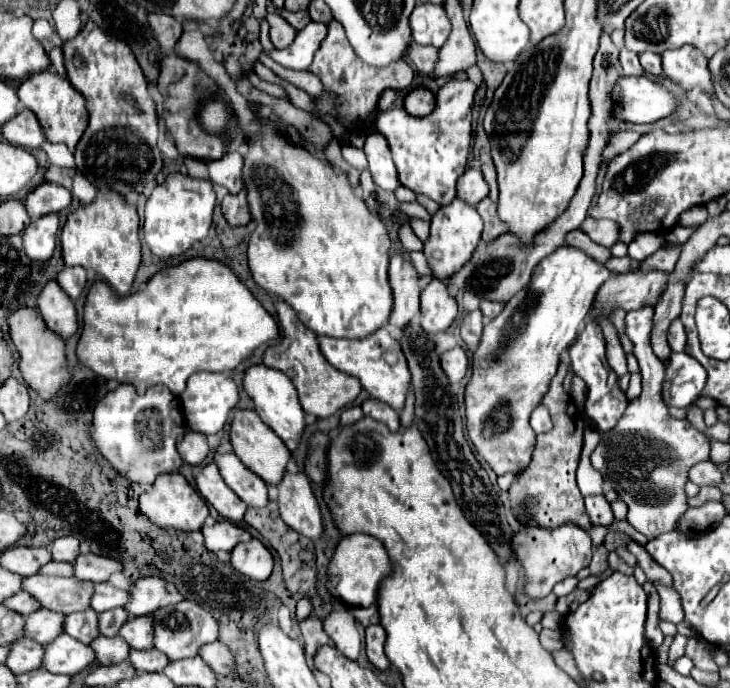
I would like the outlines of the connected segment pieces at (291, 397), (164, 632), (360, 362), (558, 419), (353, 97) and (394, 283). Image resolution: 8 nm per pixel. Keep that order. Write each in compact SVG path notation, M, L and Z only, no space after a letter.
M263 363L253 365L243 375L243 389L253 399L255 411L265 425L269 425L283 441L289 441L289 439L299 441L299 437L305 429L305 413L299 405L295 385L289 381L289 377L285 373L281 373L279 369L265 367Z
M181 601L177 605L171 605L169 609L159 609L157 613L153 613L153 617L155 617L155 647L161 649L171 661L197 657L203 645L219 639L217 619L193 601Z
M381 327L363 339L335 339L327 335L317 335L317 341L319 341L319 349L323 357L335 369L357 377L363 389L367 389L371 397L389 403L395 411L403 409L405 393L411 383L411 373L407 369L407 361L401 351L401 345L389 335L387 327Z
M559 363L559 369L551 379L549 391L543 397L543 405L551 413L553 429L549 433L537 435L537 447L533 451L533 459L525 469L519 471L517 479L509 487L509 501L511 501L511 511L525 525L537 523L539 527L555 529L569 521L589 531L591 521L585 513L583 495L575 483L575 471L577 471L579 455L583 447L583 415L577 411L575 403L563 389L563 379L567 371L569 367L565 363Z
M339 21L329 23L327 37L323 39L321 47L317 49L309 71L313 75L317 75L323 81L325 89L327 89L325 95L315 99L319 111L323 111L323 113L341 111L343 115L357 121L359 125L369 123L371 115L377 111L379 95L385 89L407 89L411 85L411 81L413 81L413 69L405 61L397 61L397 63L393 63L389 67L381 67L381 69L373 69L371 65L365 65L355 55L355 51L351 47L351 43L347 41L345 31L343 31Z
M393 255L389 261L389 285L393 291L393 311L389 325L403 331L419 313L419 273L405 255Z

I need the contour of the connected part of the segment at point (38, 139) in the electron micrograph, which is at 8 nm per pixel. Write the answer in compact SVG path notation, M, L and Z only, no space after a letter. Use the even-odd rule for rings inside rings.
M21 109L17 113L17 117L9 119L1 127L1 133L9 143L25 147L25 149L37 149L45 141L41 125L39 125L35 113L29 109Z

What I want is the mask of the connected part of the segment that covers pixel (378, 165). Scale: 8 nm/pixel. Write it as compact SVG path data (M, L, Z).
M377 133L369 135L363 151L367 155L373 181L387 191L395 191L401 183L397 181L397 169L391 161L391 153L389 153L389 145L387 145L385 137L381 137Z

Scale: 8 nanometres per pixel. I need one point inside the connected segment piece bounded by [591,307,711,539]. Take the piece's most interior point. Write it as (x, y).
(646, 458)

